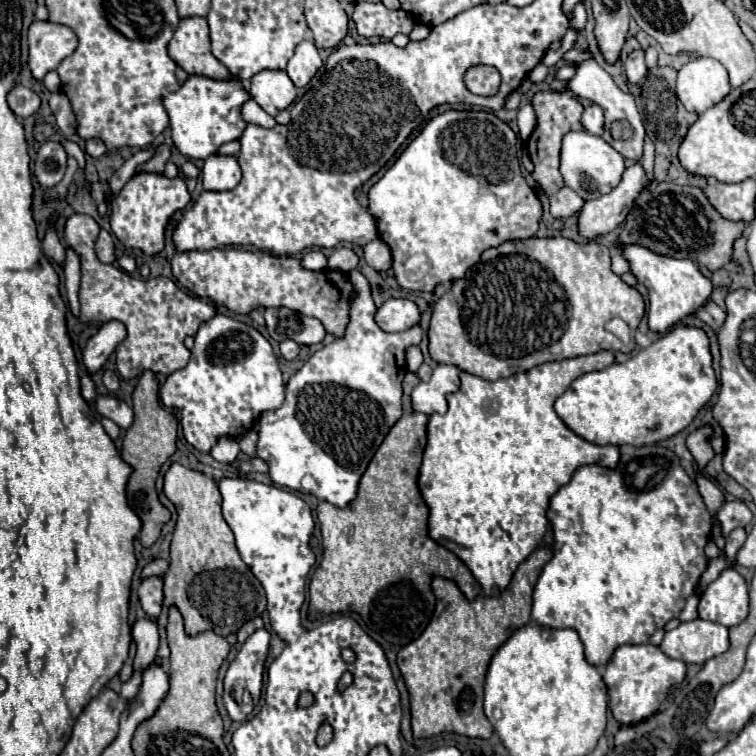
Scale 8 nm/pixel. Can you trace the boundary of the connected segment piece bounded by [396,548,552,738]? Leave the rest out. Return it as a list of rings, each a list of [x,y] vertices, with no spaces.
[[[550,548],[534,550],[518,566],[512,582],[498,598],[478,596],[476,600],[466,600],[452,580],[432,580],[432,590],[436,596],[434,616],[428,628],[412,644],[404,646],[396,658],[410,694],[414,738],[434,736],[444,730],[470,738],[490,738],[492,724],[482,712],[482,684],[486,668],[500,644],[504,644],[514,630],[530,622],[532,590],[550,558]]]

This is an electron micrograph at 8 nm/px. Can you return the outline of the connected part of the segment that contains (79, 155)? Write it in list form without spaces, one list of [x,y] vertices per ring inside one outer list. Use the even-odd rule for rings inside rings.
[[[64,140],[62,142],[64,144],[64,148],[66,148],[66,152],[68,152],[68,156],[74,156],[76,158],[79,166],[81,168],[85,168],[85,151],[76,144],[76,142],[72,142],[72,140]]]

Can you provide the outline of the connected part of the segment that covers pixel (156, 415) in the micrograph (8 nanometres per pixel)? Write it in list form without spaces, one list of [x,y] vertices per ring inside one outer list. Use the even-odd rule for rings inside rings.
[[[146,370],[132,394],[132,408],[134,408],[134,422],[132,428],[126,430],[124,434],[124,444],[122,444],[122,458],[128,462],[134,472],[130,474],[130,480],[126,484],[126,496],[128,504],[132,510],[140,516],[142,520],[142,530],[140,530],[140,544],[144,548],[150,548],[156,538],[160,536],[162,526],[170,520],[170,512],[160,504],[158,492],[156,492],[156,478],[160,472],[160,466],[176,452],[176,418],[164,410],[164,406],[158,400],[158,380],[156,376]]]

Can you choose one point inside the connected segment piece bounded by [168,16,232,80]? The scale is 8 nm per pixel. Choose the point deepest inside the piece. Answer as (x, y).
(189, 48)

